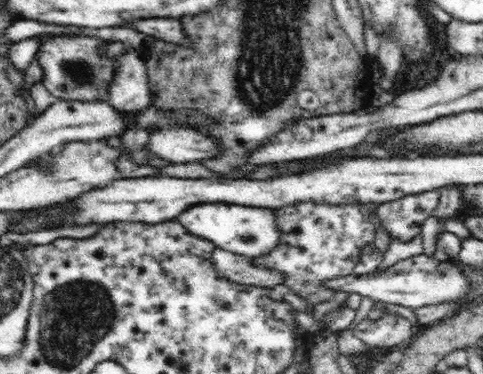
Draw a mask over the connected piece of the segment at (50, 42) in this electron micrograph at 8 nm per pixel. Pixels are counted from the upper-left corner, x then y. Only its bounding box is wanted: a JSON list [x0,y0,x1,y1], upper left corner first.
[35,34,116,102]

